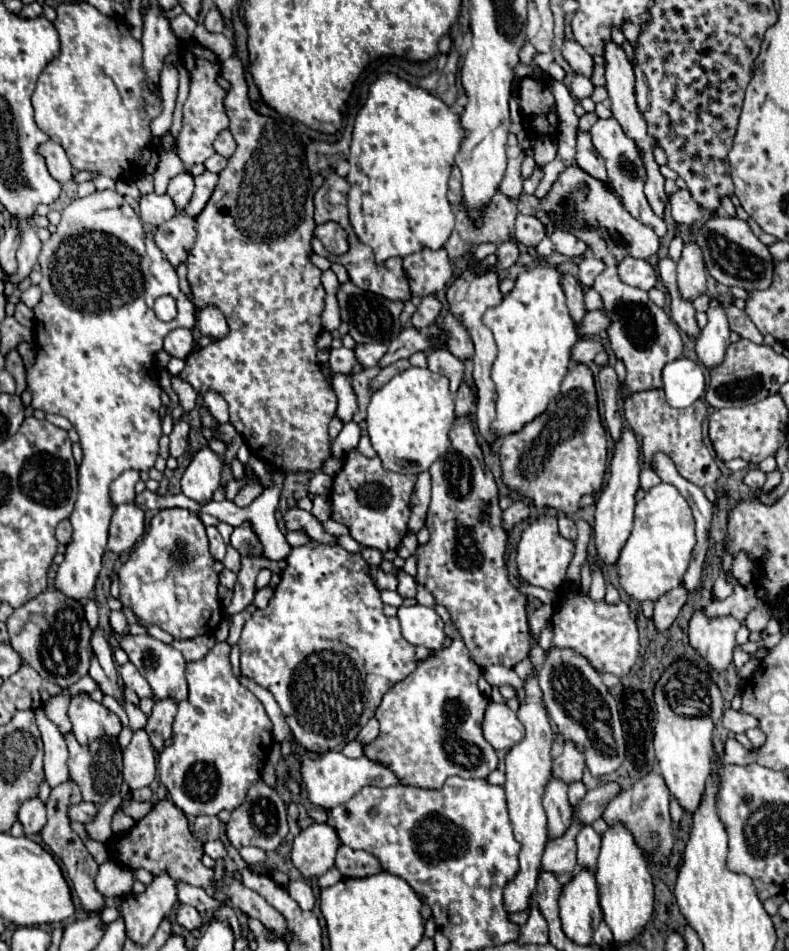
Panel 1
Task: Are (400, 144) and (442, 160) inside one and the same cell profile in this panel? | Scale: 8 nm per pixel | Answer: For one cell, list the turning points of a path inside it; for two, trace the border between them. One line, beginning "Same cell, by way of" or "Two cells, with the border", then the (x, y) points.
Same cell, by way of (416, 159)

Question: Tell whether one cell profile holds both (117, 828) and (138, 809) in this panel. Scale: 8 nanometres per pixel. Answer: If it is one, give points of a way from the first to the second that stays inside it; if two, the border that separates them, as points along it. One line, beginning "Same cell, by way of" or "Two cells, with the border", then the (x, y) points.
Two cells, with the border (124, 805), (125, 813), (131, 815), (132, 818), (136, 821), (136, 823)

